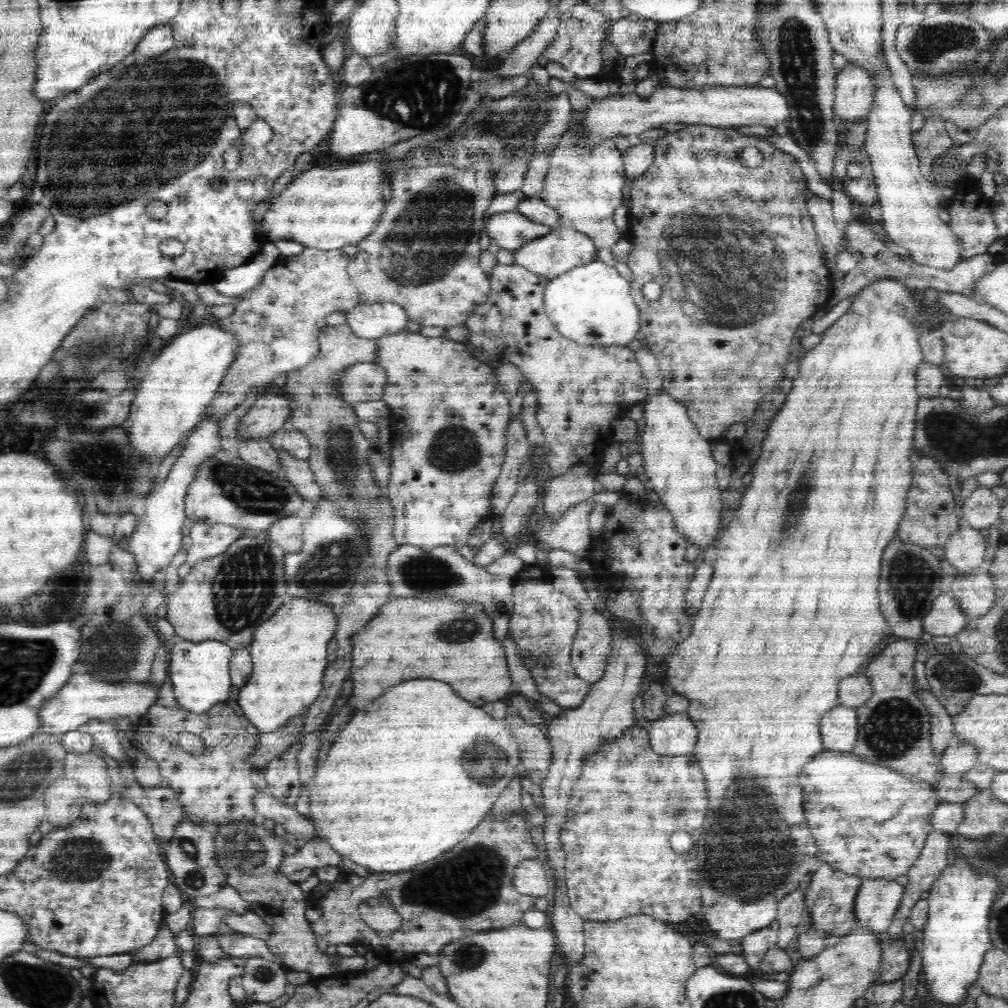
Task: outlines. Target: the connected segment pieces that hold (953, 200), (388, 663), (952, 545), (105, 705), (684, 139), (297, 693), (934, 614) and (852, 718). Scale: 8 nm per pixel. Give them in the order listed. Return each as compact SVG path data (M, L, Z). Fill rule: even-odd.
M965 176L959 181L959 189L948 201L947 207L950 214L950 229L962 241L960 260L988 253L988 246L1000 237L992 218L991 205L991 200L981 194L980 186L971 176Z
M392 596L378 614L352 638L352 665L350 666L352 693L348 703L351 710L364 710L372 700L380 698L390 686L408 678L436 678L454 686L462 699L479 707L489 702L504 700L512 693L512 679L506 661L504 646L494 638L494 622L484 614L478 603L441 598L428 600Z
M963 519L944 548L944 560L956 570L956 574L972 574L985 567L986 540L981 530L971 528Z
M88 673L72 674L70 680L60 688L60 692L54 698L44 700L40 706L40 721L42 726L34 732L56 735L71 730L84 729L90 720L103 720L104 722L116 722L118 718L130 720L132 726L137 725L141 717L148 712L158 698L160 687L150 681L124 681L110 683L92 677Z
M683 124L684 127L675 132L668 133L667 136L657 139L652 144L654 147L653 163L649 166L647 172L636 178L636 181L629 185L631 189L631 196L629 198L629 222L628 222L628 231L626 232L626 238L632 243L632 250L628 255L627 265L632 270L633 280L631 282L631 291L634 302L637 304L637 307L640 309L640 325L641 331L645 334L644 344L656 354L659 360L659 367L663 376L663 387L660 389L665 392L666 395L671 396L674 400L681 402L685 409L687 410L690 420L695 424L695 427L699 430L699 433L702 437L707 440L720 440L724 438L725 433L732 424L738 424L738 422L746 422L748 419L753 417L753 414L757 407L759 406L762 398L771 392L778 393L780 392L780 381L784 378L786 360L790 359L790 346L792 346L792 338L794 338L794 332L798 330L798 327L807 320L812 318L820 309L827 308L829 298L831 297L831 284L832 280L829 278L829 272L827 266L825 265L825 256L824 252L818 248L818 237L815 232L814 221L806 209L806 192L808 190L807 179L802 172L802 168L798 166L798 162L794 156L772 146L769 144L763 136L760 135L742 135L742 132L738 131L737 127L725 126L725 127L708 127L708 126L692 126L690 124ZM744 148L758 148L763 154L763 164L761 167L746 167L742 158L742 150ZM734 190L752 190L748 194L730 194Z
M291 597L288 602L285 602L280 606L276 611L276 614L273 614L266 622L263 622L260 626L256 627L252 644L249 646L250 655L252 655L253 672L250 674L250 678L246 680L246 684L239 689L238 699L236 700L244 715L248 718L249 728L252 731L255 733L274 732L275 730L282 728L292 717L306 714L309 710L309 706L318 698L323 689L324 672L330 664L328 660L326 660L326 656L328 656L328 648L326 646L328 646L328 642L334 638L334 633L337 630L337 615L336 611L334 611L334 607L328 605L328 603L320 603L320 601L314 601L314 599Z
M950 590L940 594L940 597L932 604L932 608L924 616L922 630L932 636L955 636L968 624L968 617L958 606L956 598Z
M840 705L832 708L828 714L824 714L819 727L822 730L824 750L844 750L852 753L858 734L856 707Z

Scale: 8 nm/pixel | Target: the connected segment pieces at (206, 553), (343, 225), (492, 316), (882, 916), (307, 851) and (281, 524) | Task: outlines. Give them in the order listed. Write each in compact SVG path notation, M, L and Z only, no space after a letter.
M189 523L187 534L190 536L190 541L192 540L192 546L184 550L186 561L177 570L181 579L192 570L197 562L220 556L234 544L234 541L240 540L243 536L241 530L220 523L213 525Z
M428 134L414 136L368 153L362 164L345 164L340 168L312 167L308 172L301 172L272 200L270 209L263 216L261 228L265 240L276 242L286 238L304 244L305 248L318 250L336 250L358 244L376 228L386 208L382 188L387 178L380 168L383 160L406 160L411 149L429 145L430 141Z
M498 263L492 269L489 281L491 291L488 298L476 306L470 318L462 324L468 327L468 338L464 345L478 361L494 369L505 364L518 366L524 381L528 381L531 390L538 395L536 418L544 431L542 446L546 464L550 467L550 477L560 476L578 464L586 464L598 471L602 463L602 450L609 441L610 424L648 396L648 380L637 363L635 352L627 345L586 346L562 336L544 309L544 290L548 277L542 277L516 263Z
M863 879L854 900L858 927L884 935L898 910L905 887L895 880Z
M324 838L312 840L301 845L295 855L286 855L280 865L280 873L288 877L294 870L303 868L324 868L324 866L338 866L342 862L340 854L330 846Z
M292 513L272 524L265 535L282 546L286 552L298 552L303 546L304 523L304 518Z

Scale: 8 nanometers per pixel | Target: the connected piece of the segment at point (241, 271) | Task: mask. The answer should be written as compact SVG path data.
M270 242L262 246L261 253L243 265L227 270L222 278L213 284L218 292L226 296L247 296L261 281L261 278L279 261L282 254Z

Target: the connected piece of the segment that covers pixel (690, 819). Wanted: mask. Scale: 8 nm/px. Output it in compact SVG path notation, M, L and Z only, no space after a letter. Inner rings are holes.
M640 723L612 742L584 758L582 774L573 786L568 804L568 820L562 826L562 846L568 856L565 884L572 909L586 921L618 920L632 914L648 914L662 922L682 922L702 912L700 876L696 854L676 854L670 848L670 834L686 830L694 842L702 836L702 824L708 812L708 794L697 756L688 753L664 756L654 752L648 741L648 726Z

